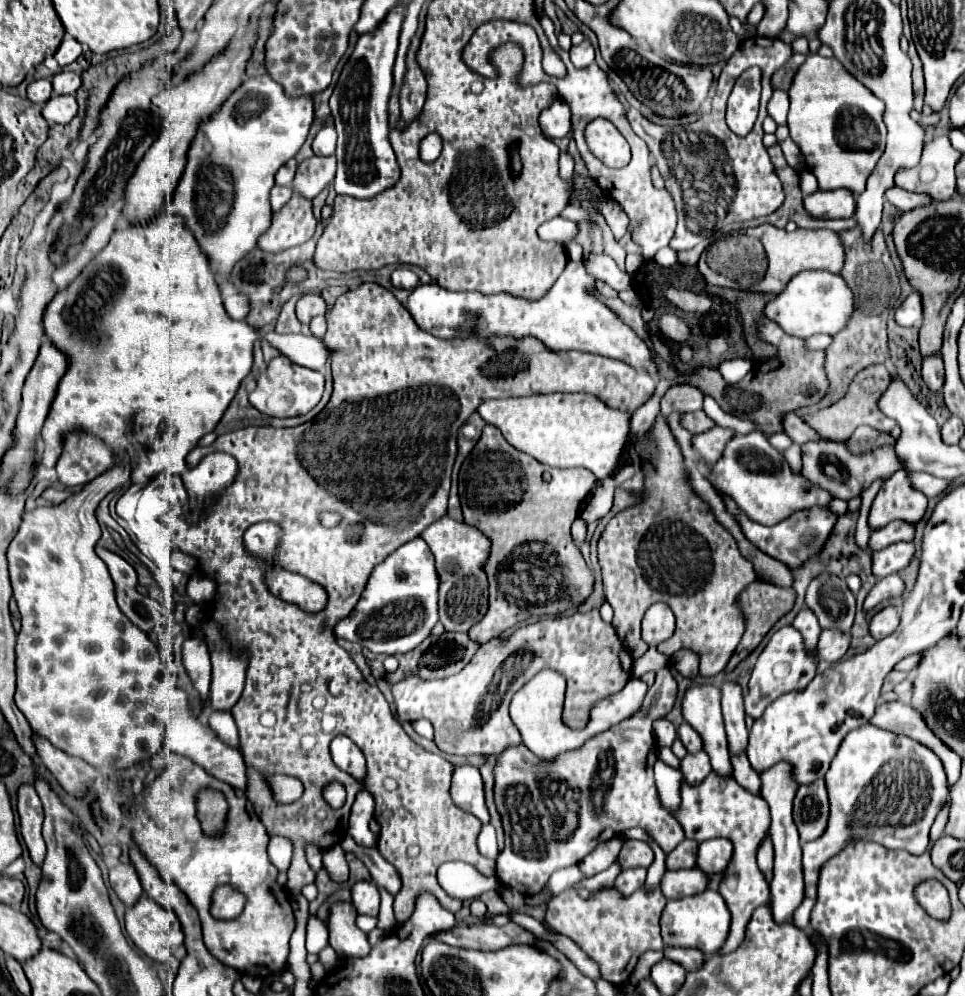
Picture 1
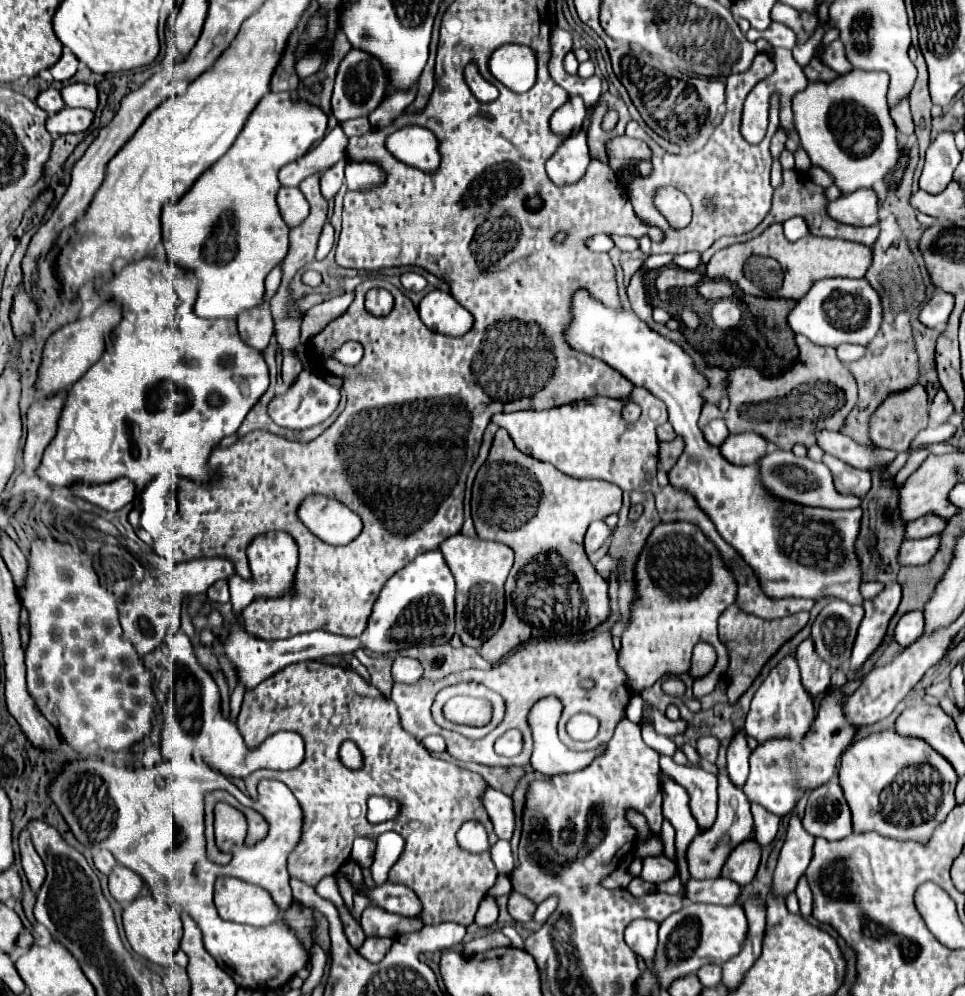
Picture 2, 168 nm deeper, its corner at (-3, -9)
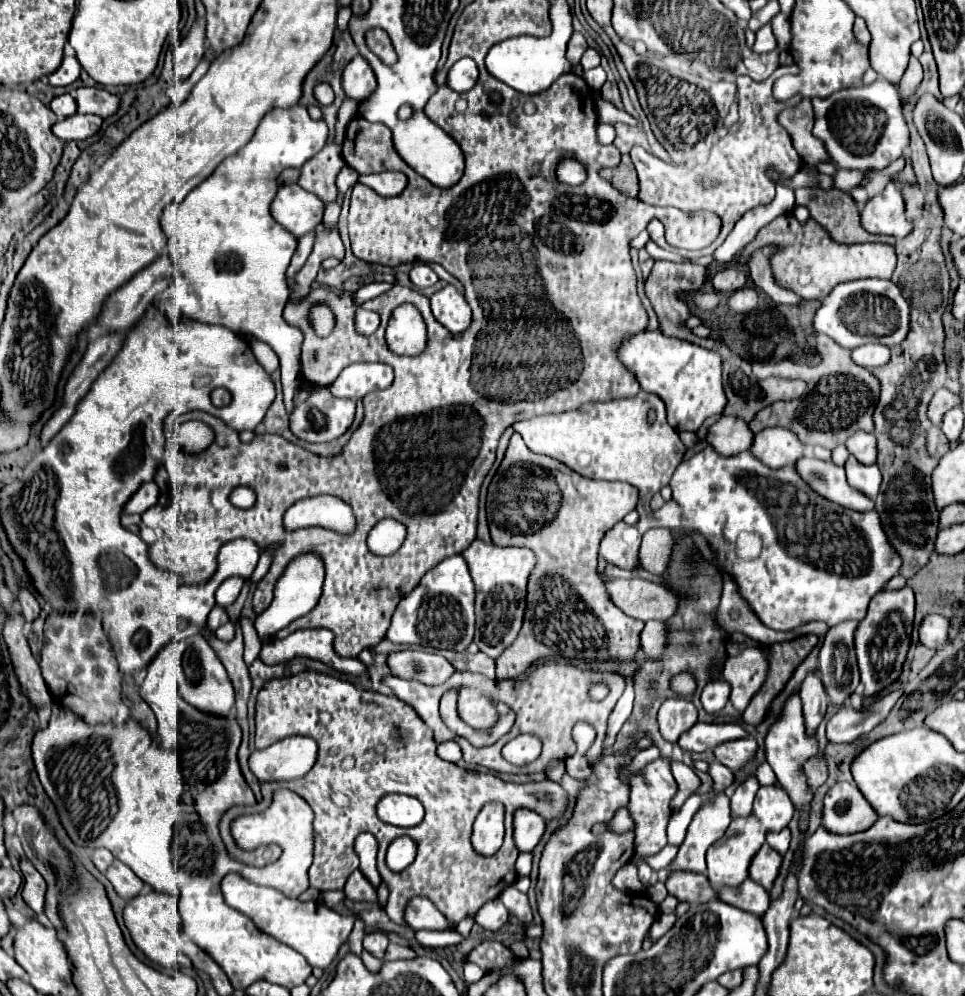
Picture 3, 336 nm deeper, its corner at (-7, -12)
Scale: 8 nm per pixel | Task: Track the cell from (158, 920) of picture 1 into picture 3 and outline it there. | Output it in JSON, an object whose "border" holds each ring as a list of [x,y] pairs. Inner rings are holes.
{"border":[[[150,892],[150,894],[138,894],[132,898],[126,908],[124,908],[124,924],[134,940],[134,944],[146,954],[148,960],[156,962],[162,968],[172,968],[176,966],[178,954],[182,952],[182,920],[178,912],[179,895],[160,892]]]}

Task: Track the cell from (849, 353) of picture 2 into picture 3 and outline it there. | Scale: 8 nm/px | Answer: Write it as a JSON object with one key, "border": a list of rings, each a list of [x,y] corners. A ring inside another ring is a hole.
{"border":[[[864,344],[852,350],[852,360],[864,368],[882,366],[884,362],[888,362],[888,358],[890,358],[890,348],[882,344]]]}

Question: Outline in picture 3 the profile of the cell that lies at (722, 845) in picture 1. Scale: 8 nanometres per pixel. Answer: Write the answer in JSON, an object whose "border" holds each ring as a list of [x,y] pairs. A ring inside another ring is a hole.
{"border":[[[764,844],[758,852],[756,858],[752,858],[752,866],[750,866],[750,878],[754,882],[760,882],[760,886],[764,886],[764,890],[772,888],[772,882],[778,874],[780,868],[780,854],[776,850],[772,850],[768,844]]]}

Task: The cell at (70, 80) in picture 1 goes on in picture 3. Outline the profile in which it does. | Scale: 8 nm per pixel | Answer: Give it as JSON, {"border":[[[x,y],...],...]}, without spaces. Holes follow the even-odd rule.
{"border":[[[78,88],[76,90],[76,104],[80,114],[96,114],[102,118],[112,116],[118,110],[118,96],[110,94],[104,88]]]}

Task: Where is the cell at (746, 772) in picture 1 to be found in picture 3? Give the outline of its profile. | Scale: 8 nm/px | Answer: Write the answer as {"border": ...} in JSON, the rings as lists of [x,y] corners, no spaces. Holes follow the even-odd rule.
{"border":[[[784,828],[780,834],[768,834],[766,836],[766,844],[772,846],[776,852],[784,854],[788,850],[788,844],[790,844],[790,830]]]}

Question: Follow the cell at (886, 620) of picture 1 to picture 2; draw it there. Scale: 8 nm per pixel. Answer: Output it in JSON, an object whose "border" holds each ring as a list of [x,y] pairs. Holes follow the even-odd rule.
{"border":[[[910,611],[906,613],[894,631],[894,637],[900,645],[912,645],[914,641],[918,641],[924,633],[924,613],[922,611]]]}

